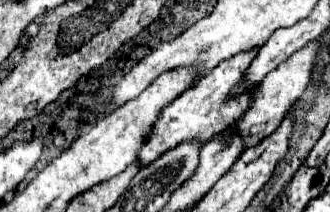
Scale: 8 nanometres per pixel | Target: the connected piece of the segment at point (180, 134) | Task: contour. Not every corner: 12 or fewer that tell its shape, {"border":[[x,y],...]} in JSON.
{"border":[[259,48],[223,60],[161,112],[137,160],[231,126],[251,88],[231,96]]}

